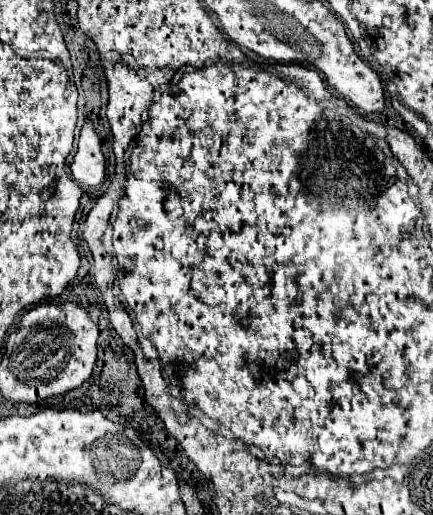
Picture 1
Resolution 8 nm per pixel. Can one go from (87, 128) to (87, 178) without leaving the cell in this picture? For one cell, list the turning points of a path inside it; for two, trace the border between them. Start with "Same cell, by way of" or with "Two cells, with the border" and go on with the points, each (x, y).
Same cell, by way of (84, 153)

